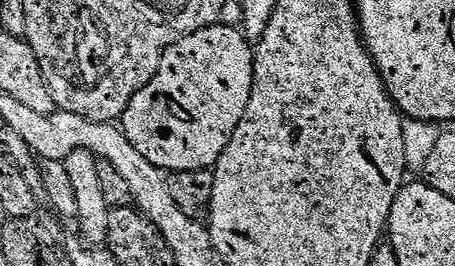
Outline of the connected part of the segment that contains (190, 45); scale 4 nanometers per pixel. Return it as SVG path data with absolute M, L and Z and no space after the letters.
M225 25L208 26L202 30L195 31L193 34L188 34L186 38L179 40L175 44L171 44L171 48L167 48L167 52L161 58L159 72L155 72L155 76L133 97L131 104L125 110L123 129L127 140L131 140L131 144L135 144L137 151L142 156L147 156L147 160L151 160L151 164L155 164L160 170L176 172L178 170L207 170L216 167L217 161L221 159L221 153L227 148L227 144L231 140L231 136L235 132L243 112L247 108L249 97L251 96L251 88L253 87L254 47L236 25L235 27Z

